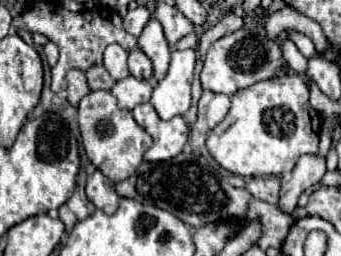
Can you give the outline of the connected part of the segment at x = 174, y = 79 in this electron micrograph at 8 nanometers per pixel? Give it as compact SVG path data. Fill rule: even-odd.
M180 50L172 52L170 70L164 80L160 80L154 88L150 98L154 110L162 120L170 120L178 114L186 114L192 102L190 88L194 78L196 66L196 52L194 50Z

